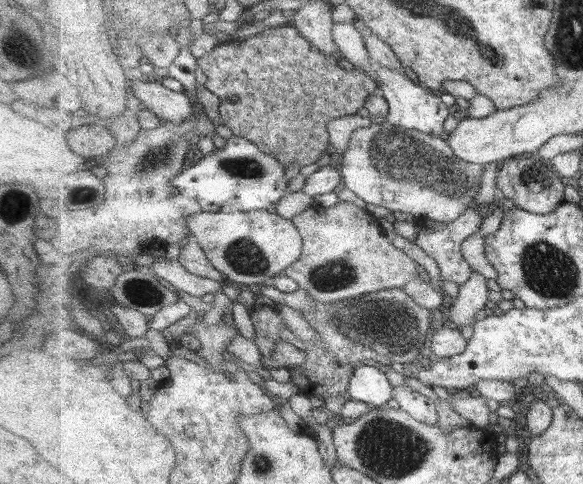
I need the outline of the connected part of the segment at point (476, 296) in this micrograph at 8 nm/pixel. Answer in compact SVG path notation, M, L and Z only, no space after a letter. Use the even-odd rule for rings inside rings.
M473 271L472 277L461 287L458 298L449 309L449 312L442 312L442 316L450 320L455 328L463 326L473 327L476 324L476 314L486 307L490 300L490 290L488 288L488 277Z

